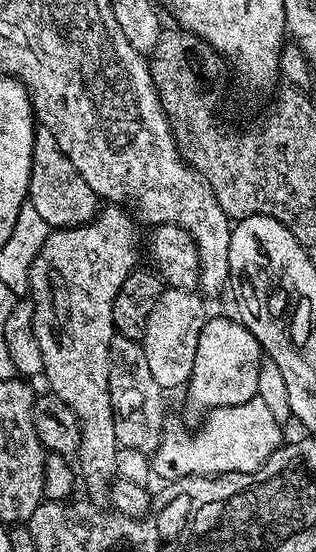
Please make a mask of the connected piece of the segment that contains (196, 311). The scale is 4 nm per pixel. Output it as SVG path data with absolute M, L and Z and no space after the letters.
M169 287L157 302L154 314L150 314L142 343L150 374L163 391L181 389L191 376L194 354L198 354L198 338L208 319L206 306L198 297L196 292L183 292L180 288Z

